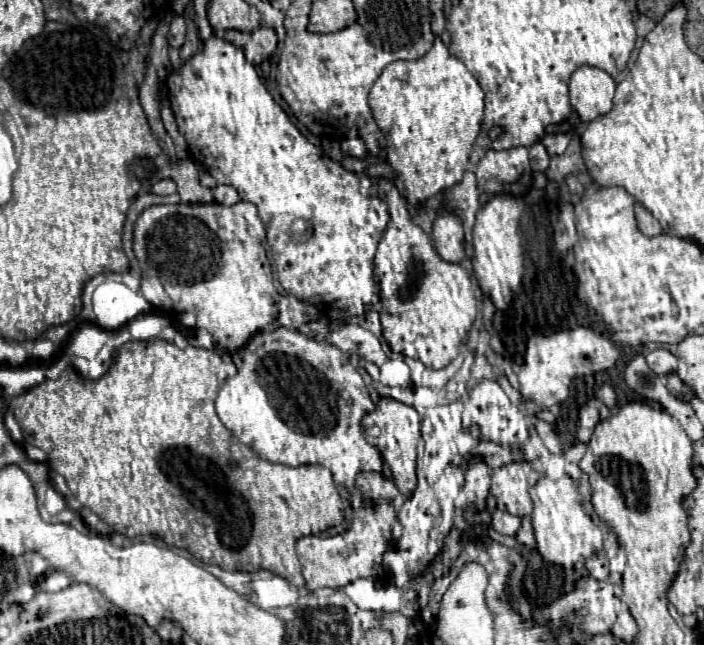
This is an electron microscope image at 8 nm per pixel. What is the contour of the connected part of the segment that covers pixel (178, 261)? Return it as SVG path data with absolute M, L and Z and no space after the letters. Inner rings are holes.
M239 201L231 207L219 203L179 203L179 205L151 205L135 221L133 241L147 241L147 259L149 267L157 271L157 277L165 285L165 305L161 309L177 313L177 319L187 327L203 327L213 336L219 347L227 351L237 351L243 347L255 333L263 331L277 319L277 301L279 293L273 283L273 273L263 249L265 229L259 221L257 207L247 201Z

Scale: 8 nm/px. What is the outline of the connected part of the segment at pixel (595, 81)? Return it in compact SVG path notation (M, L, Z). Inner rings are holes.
M579 67L571 75L569 93L571 107L579 113L583 123L589 123L599 115L609 113L613 107L615 81L597 67Z

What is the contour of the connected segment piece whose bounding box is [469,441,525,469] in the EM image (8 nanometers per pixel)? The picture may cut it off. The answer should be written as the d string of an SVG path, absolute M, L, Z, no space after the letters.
M479 441L477 447L473 447L473 451L469 455L473 455L473 453L481 455L491 469L499 469L501 465L509 465L509 463L515 463L515 461L525 461L521 451L513 451L505 445L487 443L487 441Z

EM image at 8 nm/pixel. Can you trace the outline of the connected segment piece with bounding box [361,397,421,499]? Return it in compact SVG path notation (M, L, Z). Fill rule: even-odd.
M381 397L381 401L377 403L375 411L367 413L361 421L363 427L373 427L377 425L381 429L379 437L373 439L373 445L381 451L385 463L391 467L393 471L393 479L395 479L395 485L399 487L401 495L405 499L409 499L417 487L417 477L415 477L415 449L417 449L417 441L421 439L421 417L419 413L401 403L401 401L395 401L395 399L389 399L389 397Z

